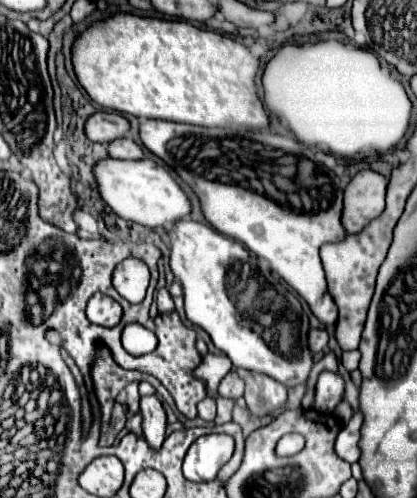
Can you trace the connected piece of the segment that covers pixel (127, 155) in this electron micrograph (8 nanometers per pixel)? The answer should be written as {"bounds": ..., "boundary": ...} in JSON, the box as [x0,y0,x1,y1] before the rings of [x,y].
{"bounds":[108,138,142,160],"boundary":[[[118,138],[108,144],[108,154],[120,160],[142,160],[142,148],[132,138]]]}

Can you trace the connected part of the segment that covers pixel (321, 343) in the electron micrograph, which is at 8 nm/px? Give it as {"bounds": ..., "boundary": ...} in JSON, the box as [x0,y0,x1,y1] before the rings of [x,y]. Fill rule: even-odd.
{"bounds":[308,330,328,352],"boundary":[[[314,330],[314,332],[308,332],[308,344],[310,344],[310,352],[320,352],[326,348],[328,344],[328,334],[326,330]]]}

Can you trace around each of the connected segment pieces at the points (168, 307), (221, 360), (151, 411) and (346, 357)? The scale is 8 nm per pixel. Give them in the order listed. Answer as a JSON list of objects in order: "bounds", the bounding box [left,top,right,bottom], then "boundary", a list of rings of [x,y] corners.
[{"bounds":[156,287,175,314],"boundary":[[[166,287],[157,291],[156,302],[159,314],[165,314],[175,310],[173,299]]]},{"bounds":[196,354,232,390],"boundary":[[[206,354],[202,358],[202,364],[196,368],[196,376],[206,384],[206,388],[216,390],[220,380],[230,372],[230,368],[232,368],[232,364],[224,354],[220,354],[220,356]]]},{"bounds":[140,394,166,450],"boundary":[[[152,394],[152,396],[142,396],[140,398],[140,414],[142,414],[142,428],[144,428],[144,438],[150,444],[150,448],[158,450],[164,442],[164,432],[166,432],[166,414],[162,408],[162,402]]]},{"bounds":[342,350,360,372],"boundary":[[[352,350],[352,352],[342,352],[342,366],[352,372],[358,368],[358,362],[360,362],[360,352],[358,350]]]}]

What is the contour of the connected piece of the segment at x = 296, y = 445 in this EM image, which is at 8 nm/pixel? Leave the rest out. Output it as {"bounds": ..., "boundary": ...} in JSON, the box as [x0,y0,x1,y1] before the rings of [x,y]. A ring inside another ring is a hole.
{"bounds":[276,434,304,456],"boundary":[[[286,434],[276,446],[276,454],[278,456],[292,456],[292,454],[300,452],[302,446],[304,446],[304,438],[300,438],[298,434]]]}

